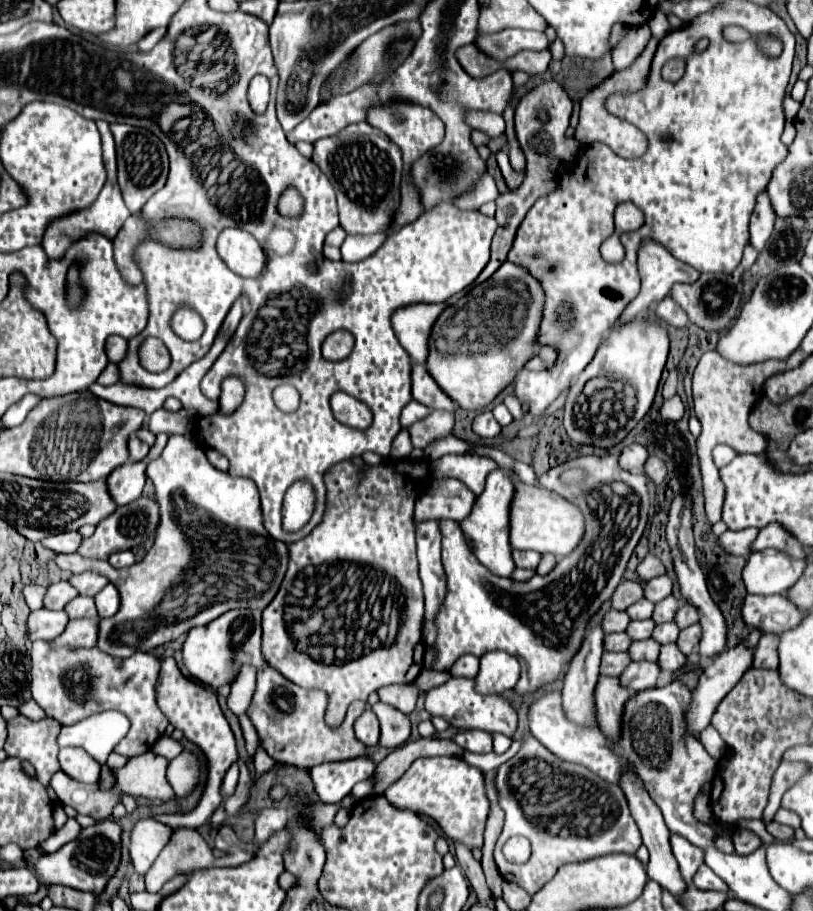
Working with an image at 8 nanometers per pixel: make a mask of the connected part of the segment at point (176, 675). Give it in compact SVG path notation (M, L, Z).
M167 658L161 664L161 672L159 672L159 680L155 686L155 696L157 696L157 704L161 708L161 712L167 716L167 720L183 732L183 736L197 744L197 748L203 752L205 760L207 760L207 782L205 782L205 790L203 796L199 800L199 804L185 814L163 814L163 816L153 816L157 822L167 824L169 828L201 828L203 824L209 822L211 814L220 806L223 796L219 792L223 774L227 772L227 766L231 766L237 760L237 748L235 748L235 738L233 732L229 728L227 718L221 712L221 706L217 702L217 694L209 688L203 688L195 682L191 682L189 678L185 678L175 660Z

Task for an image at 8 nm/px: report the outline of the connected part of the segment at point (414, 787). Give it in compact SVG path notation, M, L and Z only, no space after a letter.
M439 756L415 760L409 770L385 790L385 798L397 808L431 816L451 840L461 840L473 848L483 844L485 822L491 812L491 802L485 794L485 776L479 768L469 766L461 758Z

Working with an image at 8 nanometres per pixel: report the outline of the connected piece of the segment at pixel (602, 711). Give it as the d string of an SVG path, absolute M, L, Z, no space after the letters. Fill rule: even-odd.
M599 676L595 686L595 704L597 704L597 718L603 726L605 734L619 734L619 714L623 710L623 702L631 696L631 690L621 686L619 678L613 676Z

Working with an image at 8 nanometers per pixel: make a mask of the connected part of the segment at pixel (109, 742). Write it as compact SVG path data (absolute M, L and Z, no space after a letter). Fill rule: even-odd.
M115 712L115 716L109 718L105 718L105 714L95 714L73 726L63 726L57 744L59 748L79 746L97 762L105 764L107 756L119 742L119 716L123 714Z

